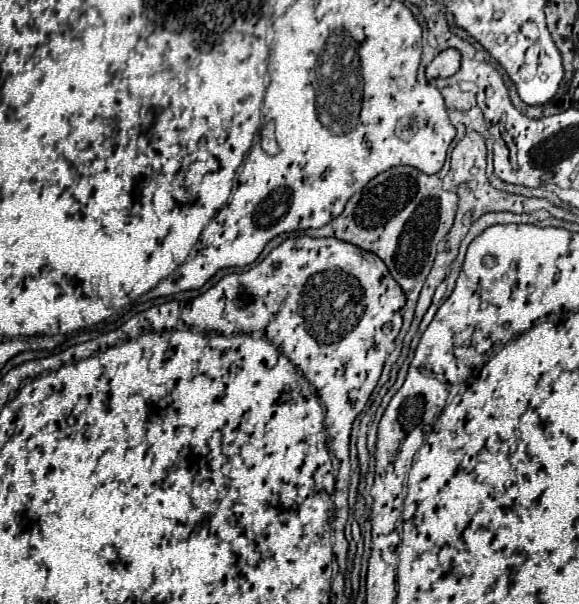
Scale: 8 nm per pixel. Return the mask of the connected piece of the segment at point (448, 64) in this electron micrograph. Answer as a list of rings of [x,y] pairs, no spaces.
[[[448,48],[440,52],[428,66],[426,66],[426,78],[450,78],[460,70],[460,52],[456,48]]]

